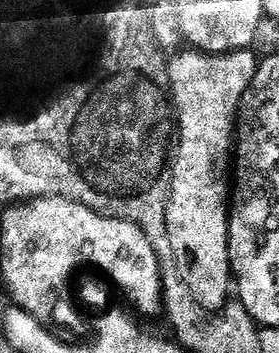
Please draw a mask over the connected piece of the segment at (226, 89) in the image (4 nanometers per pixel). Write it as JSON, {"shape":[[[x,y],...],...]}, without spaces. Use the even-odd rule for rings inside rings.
{"shape":[[[182,50],[169,59],[169,80],[171,81],[171,94],[174,108],[179,113],[179,121],[183,129],[183,137],[179,144],[179,157],[176,157],[175,173],[177,175],[229,175],[235,163],[235,128],[237,125],[237,110],[241,107],[243,97],[251,85],[251,81],[257,72],[258,56],[253,56],[252,50],[230,51],[228,55],[209,55],[206,51]]]}

